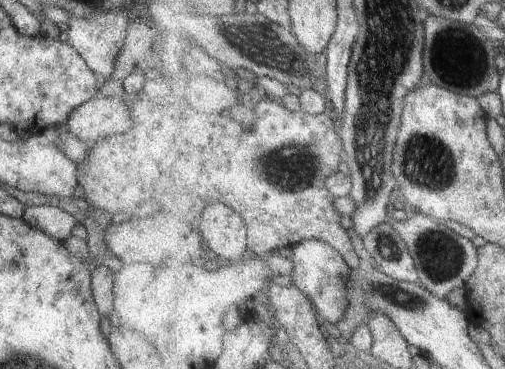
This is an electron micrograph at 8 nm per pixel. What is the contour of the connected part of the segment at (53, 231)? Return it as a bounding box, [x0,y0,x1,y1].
[21,205,75,243]

